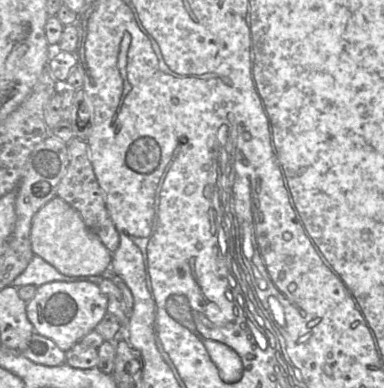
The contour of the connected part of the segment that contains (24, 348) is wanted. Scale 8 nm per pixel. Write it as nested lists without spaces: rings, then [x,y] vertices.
[[[33,333],[18,348],[18,353],[30,361],[45,365],[58,366],[65,363],[66,353],[50,338]]]

